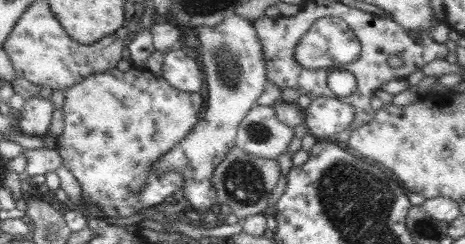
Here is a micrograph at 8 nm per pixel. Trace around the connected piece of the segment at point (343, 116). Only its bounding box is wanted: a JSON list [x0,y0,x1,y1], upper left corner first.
[304,97,355,140]

